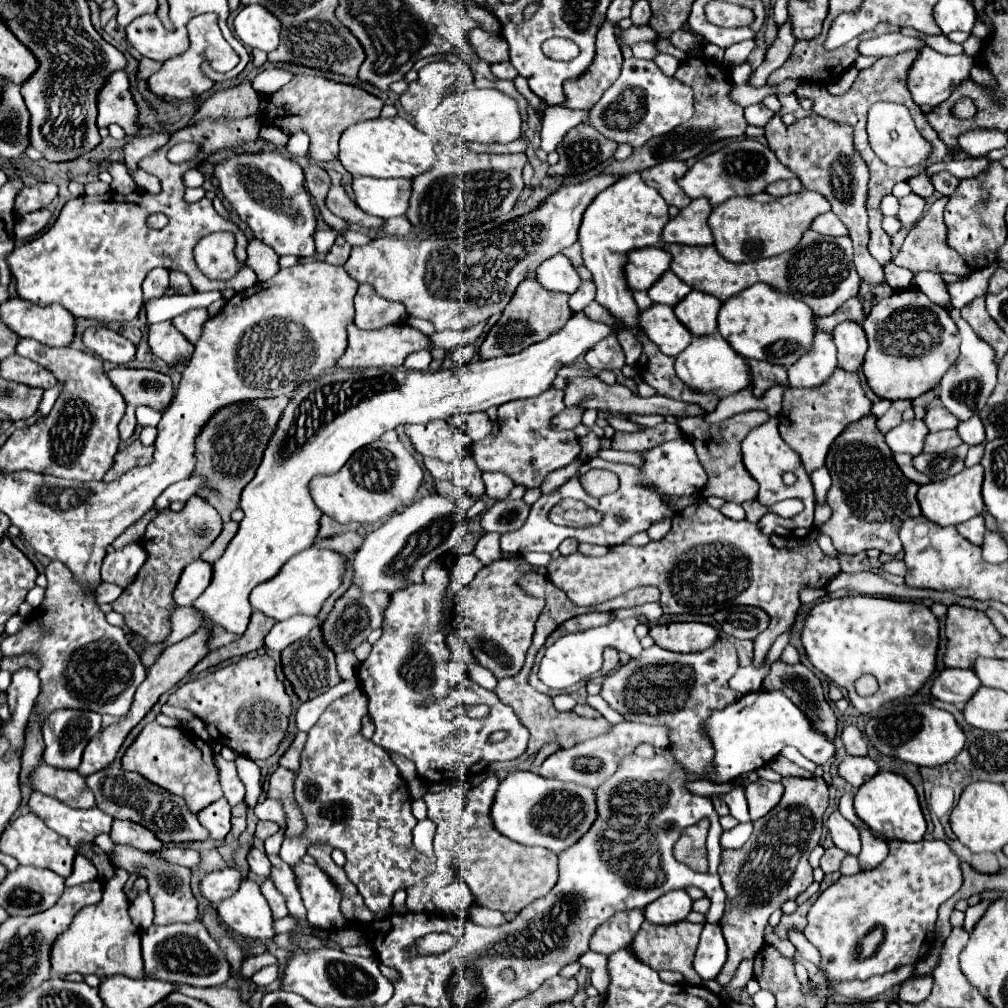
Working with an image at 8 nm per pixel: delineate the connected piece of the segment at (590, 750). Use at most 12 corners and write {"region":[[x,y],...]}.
{"region":[[612,724],[548,756],[538,774],[598,788],[638,744],[668,748],[668,730]]}

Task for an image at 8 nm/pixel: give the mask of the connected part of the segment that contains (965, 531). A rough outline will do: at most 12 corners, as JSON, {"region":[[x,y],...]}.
{"region":[[972,518],[956,526],[960,536],[980,546],[984,518]]}

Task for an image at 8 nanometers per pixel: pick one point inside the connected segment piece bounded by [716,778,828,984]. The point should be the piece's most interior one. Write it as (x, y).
(772, 867)

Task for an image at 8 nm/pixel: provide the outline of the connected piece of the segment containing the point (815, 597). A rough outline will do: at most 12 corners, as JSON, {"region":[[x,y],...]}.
{"region":[[804,588],[800,600],[814,604],[828,596],[824,588]]}

